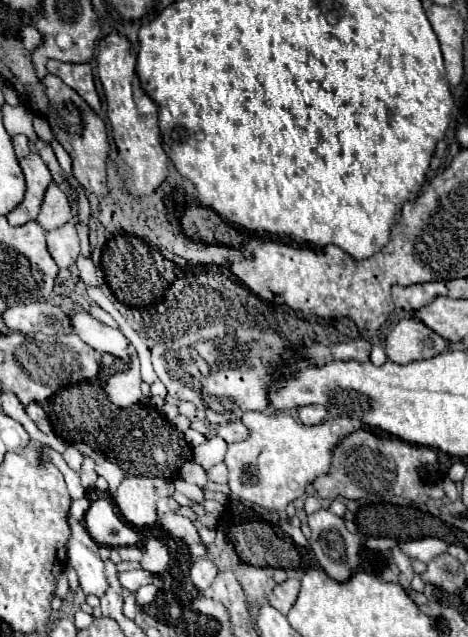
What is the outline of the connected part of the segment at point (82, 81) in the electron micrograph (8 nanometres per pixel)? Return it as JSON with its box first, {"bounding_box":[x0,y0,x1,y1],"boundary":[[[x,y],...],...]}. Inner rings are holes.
{"bounding_box":[46,59,100,113],"boundary":[[[50,59],[46,63],[46,69],[48,69],[48,73],[60,77],[70,89],[74,89],[96,113],[100,111],[100,97],[96,93],[92,67],[88,63],[72,65],[72,63],[62,63],[62,61]]]}

